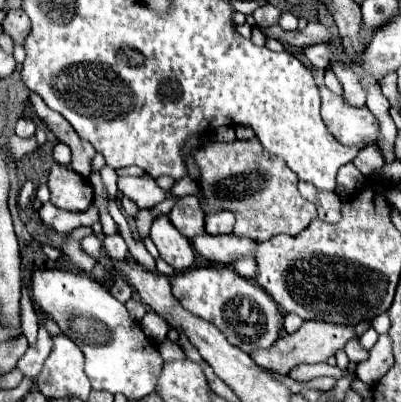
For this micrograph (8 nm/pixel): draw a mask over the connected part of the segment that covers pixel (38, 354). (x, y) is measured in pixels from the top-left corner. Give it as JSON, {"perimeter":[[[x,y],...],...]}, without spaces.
{"perimeter":[[[35,307],[35,313],[39,317],[39,335],[37,335],[37,341],[35,341],[35,345],[31,345],[25,351],[25,355],[17,363],[17,367],[23,371],[23,375],[31,377],[31,379],[35,379],[35,375],[39,375],[39,371],[43,369],[43,363],[45,363],[47,355],[51,353],[51,347],[53,347],[53,339],[49,335],[49,331],[45,329],[47,317],[37,307]]]}

